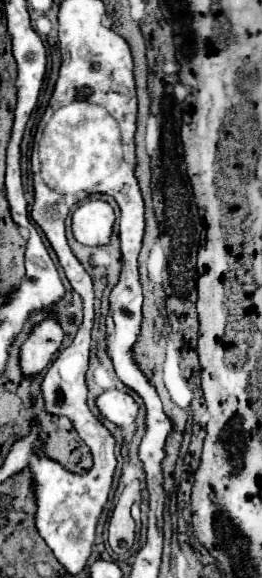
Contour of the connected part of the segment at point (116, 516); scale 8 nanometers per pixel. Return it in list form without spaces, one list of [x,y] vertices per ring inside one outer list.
[[[135,481],[133,485],[125,487],[125,491],[121,493],[113,515],[111,515],[111,523],[109,523],[109,545],[113,547],[115,553],[125,553],[131,545],[119,547],[119,541],[123,543],[131,543],[133,541],[133,519],[129,513],[129,507],[133,501],[137,501],[141,497],[139,493],[139,481]]]

